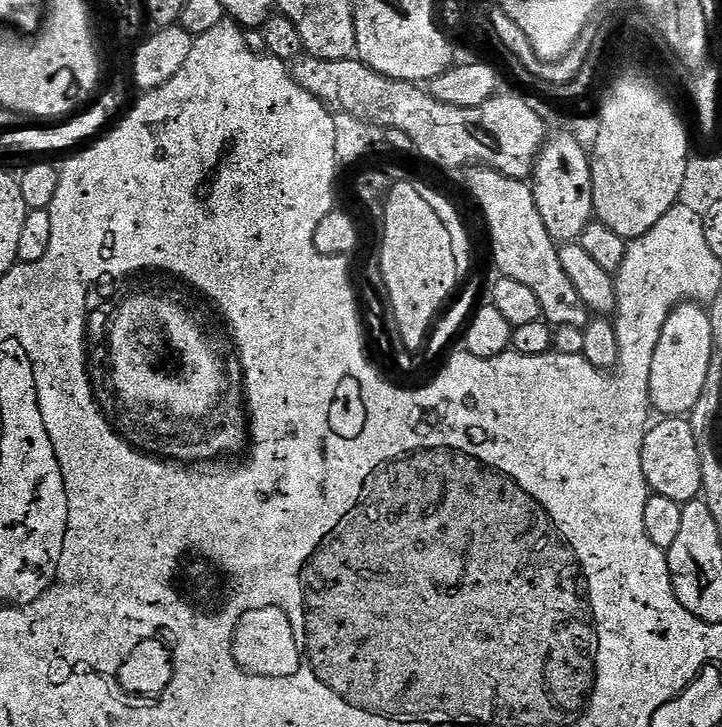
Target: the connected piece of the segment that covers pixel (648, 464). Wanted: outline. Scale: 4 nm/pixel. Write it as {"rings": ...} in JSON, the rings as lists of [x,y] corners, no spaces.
{"rings":[[[660,418],[645,431],[642,442],[642,474],[649,489],[662,498],[674,498],[681,506],[701,495],[702,462],[691,419]]]}

